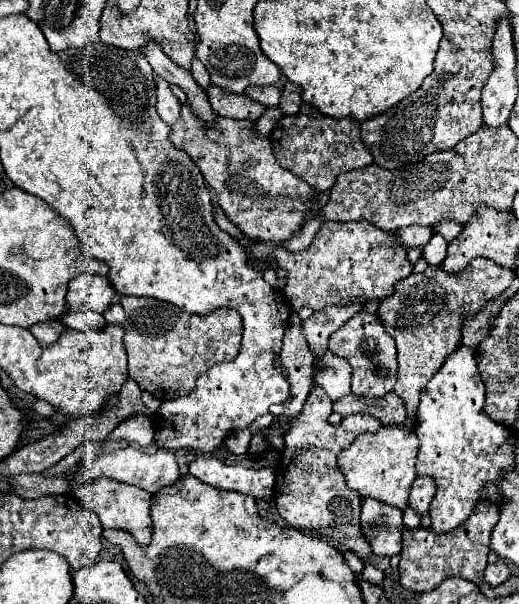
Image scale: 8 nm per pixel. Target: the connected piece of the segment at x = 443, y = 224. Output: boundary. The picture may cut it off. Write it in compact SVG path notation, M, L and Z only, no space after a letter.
M439 221L433 229L435 229L435 233L441 233L448 242L451 242L457 237L457 227L463 227L463 225L455 223L455 221Z

